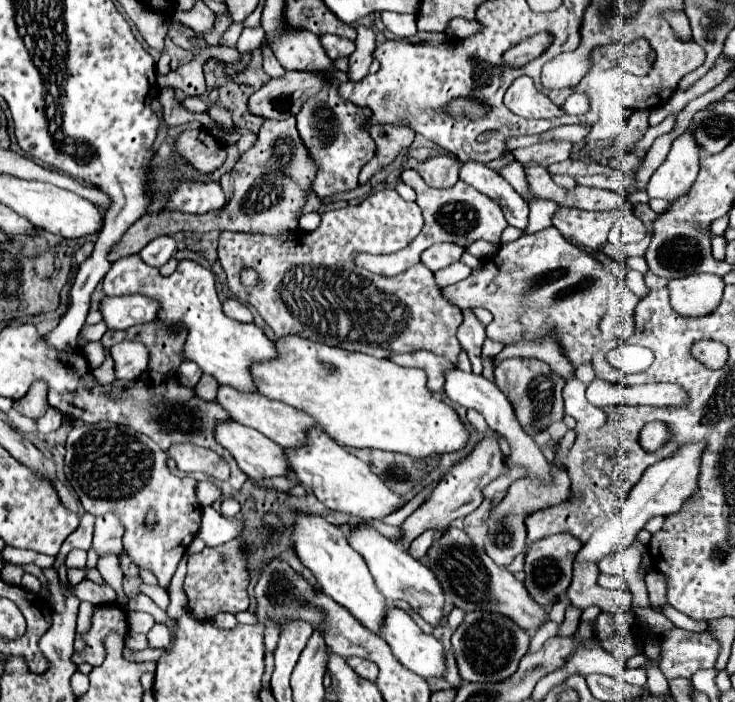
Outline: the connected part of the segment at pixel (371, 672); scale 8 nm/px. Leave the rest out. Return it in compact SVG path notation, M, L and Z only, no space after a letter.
M348 657L346 663L364 679L368 681L376 681L376 675L378 675L378 667L372 663L372 661L366 661L366 659L360 659L360 657Z

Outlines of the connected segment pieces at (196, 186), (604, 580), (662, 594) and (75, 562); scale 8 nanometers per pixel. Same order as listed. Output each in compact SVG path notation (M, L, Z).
M184 181L170 195L168 209L178 209L184 213L208 213L224 205L224 191L220 183L208 181Z
M600 573L598 585L604 587L604 589L624 589L626 581L620 575L604 575L604 573Z
M650 571L644 578L650 603L658 612L666 604L666 579L658 571Z
M72 549L66 557L68 567L86 567L86 551L82 549Z

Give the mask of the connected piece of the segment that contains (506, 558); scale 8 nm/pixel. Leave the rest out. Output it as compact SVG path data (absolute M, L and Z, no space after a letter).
M554 467L552 471L554 481L550 485L540 485L536 479L518 479L516 483L510 485L506 497L488 513L486 517L486 525L488 525L488 535L484 541L484 549L486 553L494 559L496 565L506 567L514 561L514 557L524 549L526 545L526 527L524 527L524 519L540 509L546 507L554 507L564 503L570 497L570 477L566 475L566 471Z

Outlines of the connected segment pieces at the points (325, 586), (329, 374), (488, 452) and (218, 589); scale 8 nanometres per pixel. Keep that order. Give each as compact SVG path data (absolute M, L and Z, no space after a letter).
M296 515L296 525L292 533L292 549L300 557L300 561L314 573L318 585L324 593L328 593L336 603L340 603L344 609L352 611L360 623L380 635L382 621L388 609L388 601L374 585L374 579L364 563L364 559L350 547L348 539L342 535L340 527L330 525L324 517L314 515Z
M288 335L276 341L280 357L276 361L258 363L252 367L252 379L260 395L284 401L294 409L308 413L322 429L344 447L382 449L408 455L412 459L426 459L432 455L446 455L460 451L468 445L470 433L460 421L458 413L446 405L438 395L428 391L426 375L420 369L400 367L390 359L376 359L364 353L344 351L340 347L328 347L296 335Z
M488 433L476 447L474 451L462 461L458 463L430 493L430 497L402 523L402 547L408 549L410 543L420 535L424 533L426 529L432 529L436 533L444 531L454 519L458 517L466 517L468 513L472 513L482 501L484 501L484 495L482 495L482 489L494 481L500 473L506 471L506 457L500 453L500 447L498 447L498 441Z
M236 539L228 541L220 547L204 547L200 553L192 555L188 559L188 575L184 579L184 591L188 597L188 611L196 615L198 619L214 619L218 613L240 613L246 611L250 605L248 599L248 583L250 583L250 573L248 573L248 557L242 551L242 541Z

